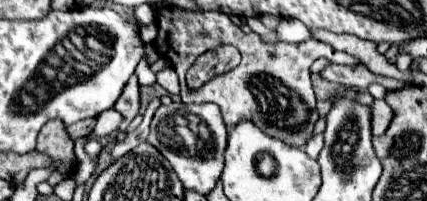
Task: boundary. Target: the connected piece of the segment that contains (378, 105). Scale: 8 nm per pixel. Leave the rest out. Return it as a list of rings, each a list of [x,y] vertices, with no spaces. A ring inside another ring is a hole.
[[[375,100],[371,110],[373,110],[373,136],[385,134],[385,130],[389,128],[389,122],[393,120],[393,114],[395,114],[393,108],[385,100]]]

